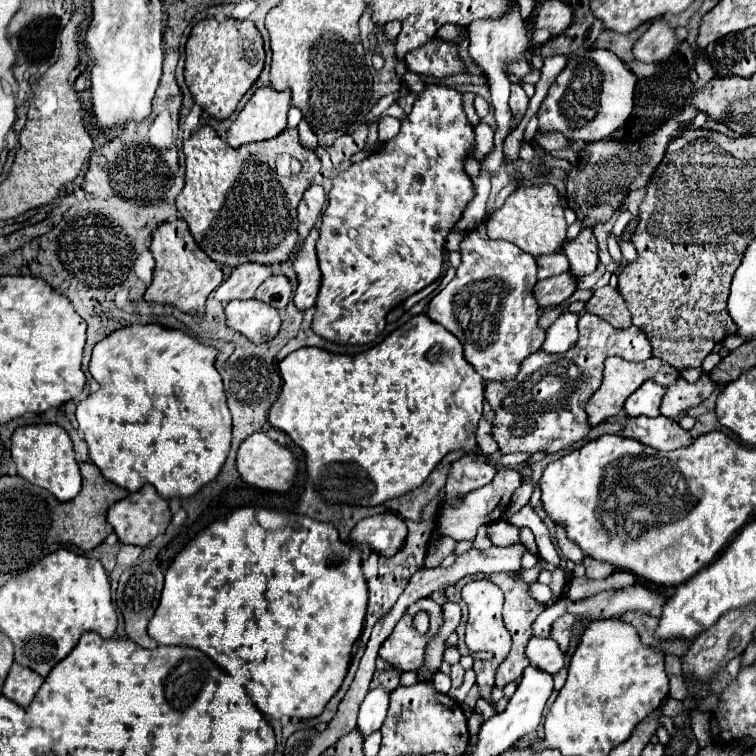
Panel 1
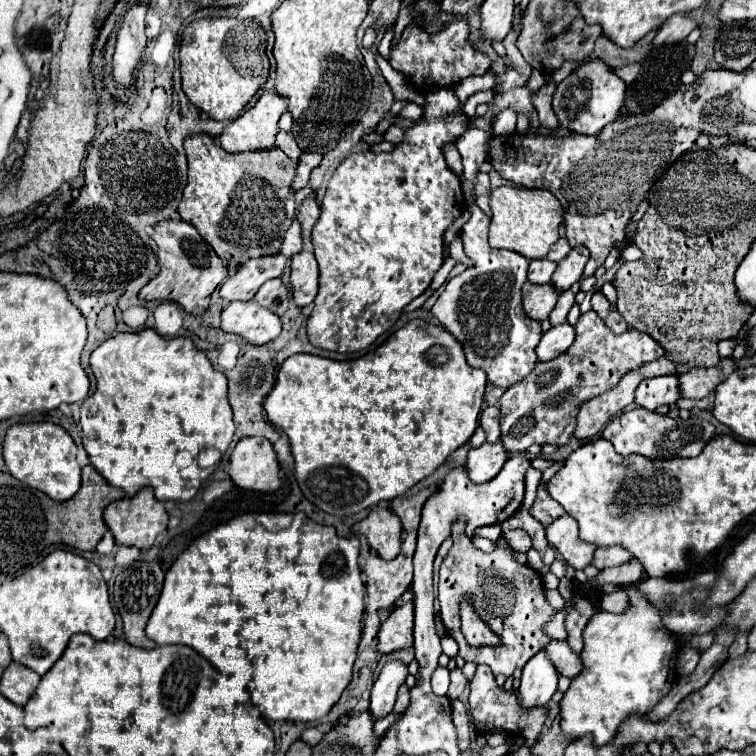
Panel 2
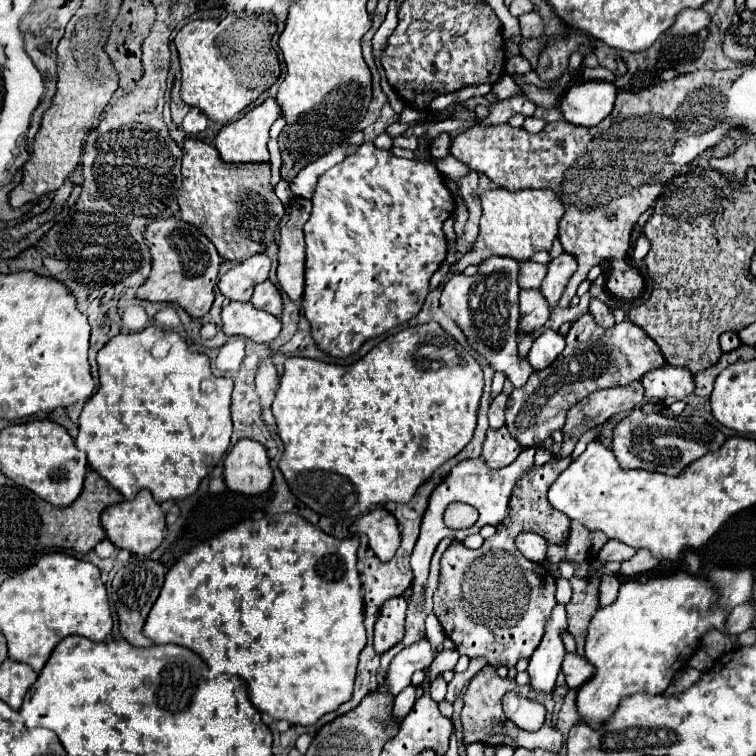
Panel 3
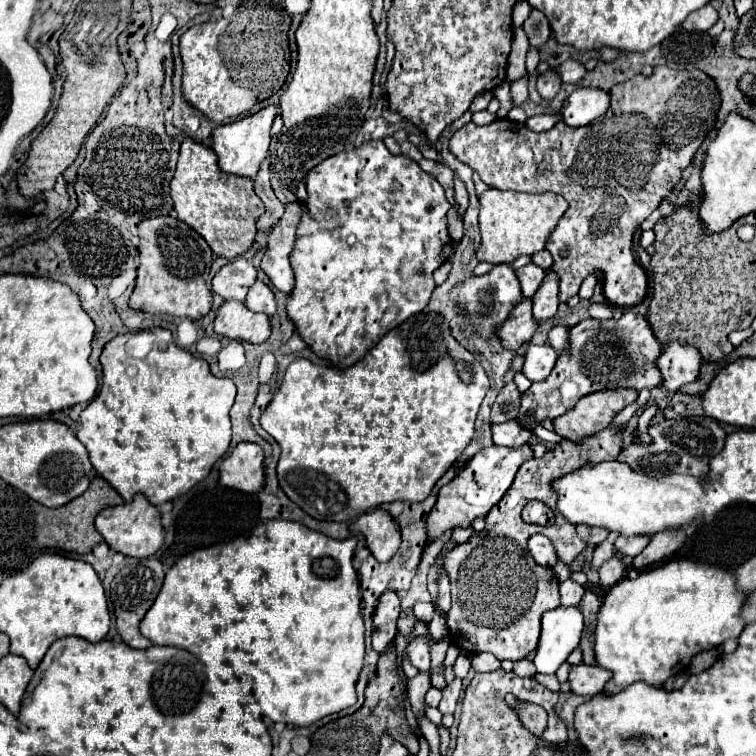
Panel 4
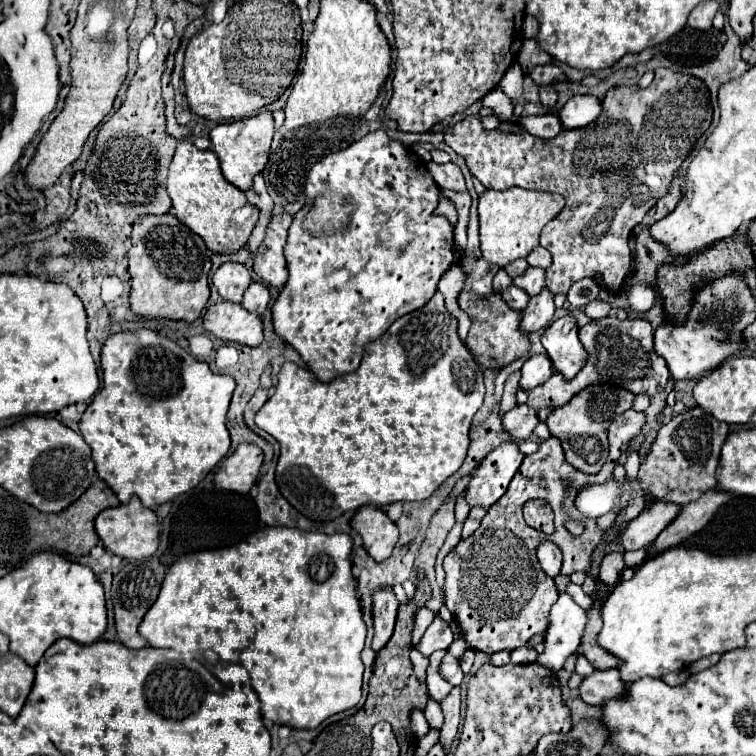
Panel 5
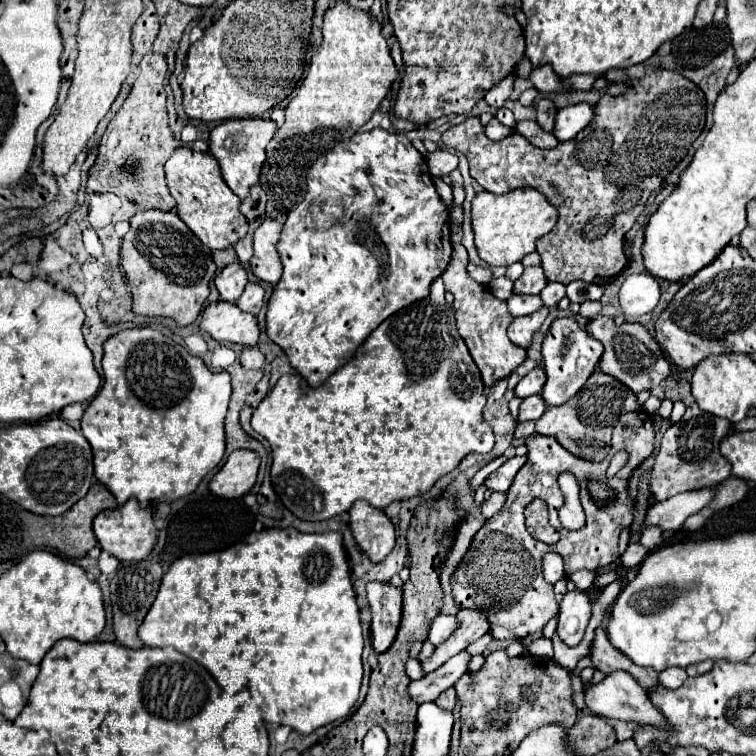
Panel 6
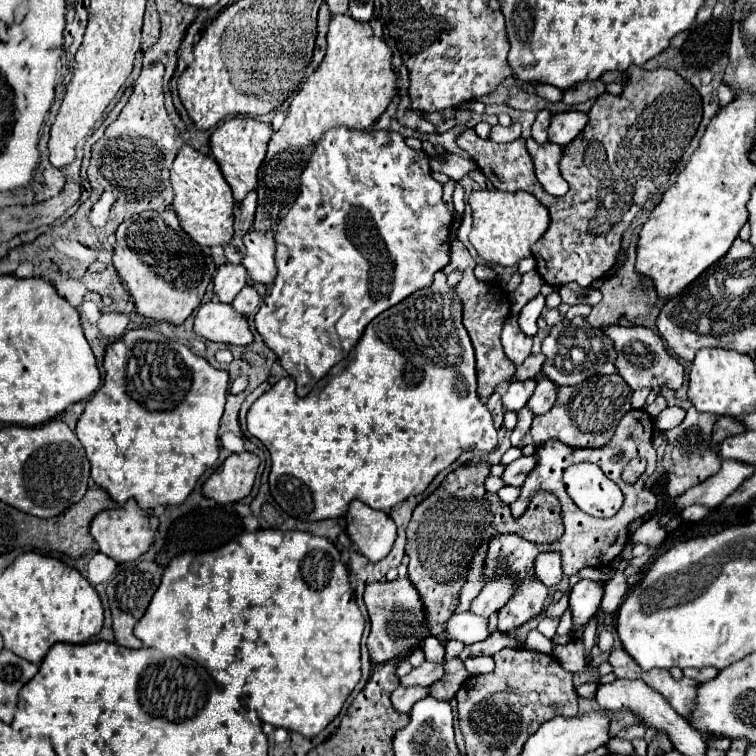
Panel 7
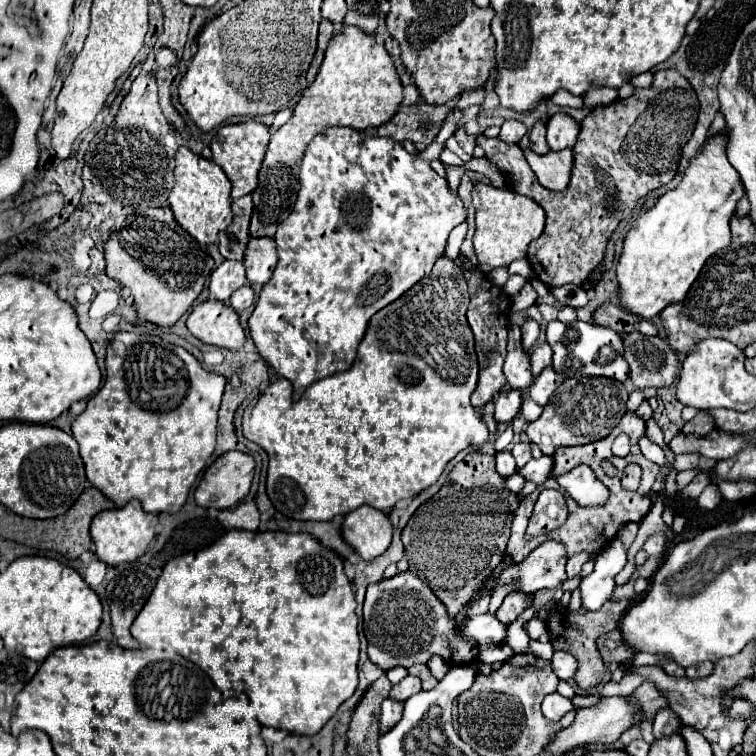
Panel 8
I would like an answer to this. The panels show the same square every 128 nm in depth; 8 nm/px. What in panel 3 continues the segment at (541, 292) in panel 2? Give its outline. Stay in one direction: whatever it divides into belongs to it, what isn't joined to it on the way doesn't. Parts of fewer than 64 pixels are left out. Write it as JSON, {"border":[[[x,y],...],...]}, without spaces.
{"border":[[[522,290],[520,292],[520,334],[530,334],[544,326],[550,310],[548,304],[540,298],[540,290]]]}

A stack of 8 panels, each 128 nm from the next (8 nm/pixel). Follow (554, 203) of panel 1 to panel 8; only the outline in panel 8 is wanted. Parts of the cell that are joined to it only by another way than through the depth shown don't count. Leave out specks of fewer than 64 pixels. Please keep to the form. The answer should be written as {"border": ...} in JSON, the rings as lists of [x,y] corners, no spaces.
{"border":[[[478,182],[472,190],[472,204],[476,208],[474,252],[478,258],[478,268],[484,274],[498,266],[508,266],[512,260],[526,258],[528,244],[544,230],[544,210],[534,200],[508,188],[494,188],[492,184]]]}

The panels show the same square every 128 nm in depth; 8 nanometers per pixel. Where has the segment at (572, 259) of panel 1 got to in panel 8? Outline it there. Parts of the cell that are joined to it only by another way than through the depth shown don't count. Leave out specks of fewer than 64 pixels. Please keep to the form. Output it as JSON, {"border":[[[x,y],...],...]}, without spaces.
{"border":[[[516,324],[508,328],[508,354],[504,360],[504,376],[506,376],[506,390],[526,390],[532,384],[530,360],[522,350],[520,326]]]}

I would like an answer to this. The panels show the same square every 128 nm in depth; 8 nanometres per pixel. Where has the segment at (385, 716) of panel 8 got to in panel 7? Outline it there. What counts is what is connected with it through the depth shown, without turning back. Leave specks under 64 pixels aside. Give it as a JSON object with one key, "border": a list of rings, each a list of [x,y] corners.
{"border":[[[412,686],[412,688],[396,688],[392,694],[390,694],[390,702],[394,706],[396,712],[400,714],[408,714],[408,710],[414,706],[416,700],[428,696],[428,688],[422,688],[422,686]]]}

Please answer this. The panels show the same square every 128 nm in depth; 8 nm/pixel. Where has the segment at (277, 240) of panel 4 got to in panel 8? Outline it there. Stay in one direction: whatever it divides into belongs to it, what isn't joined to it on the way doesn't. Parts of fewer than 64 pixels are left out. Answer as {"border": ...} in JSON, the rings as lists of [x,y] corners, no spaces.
{"border":[[[252,238],[244,254],[246,278],[250,284],[266,284],[276,266],[276,248],[272,238]]]}

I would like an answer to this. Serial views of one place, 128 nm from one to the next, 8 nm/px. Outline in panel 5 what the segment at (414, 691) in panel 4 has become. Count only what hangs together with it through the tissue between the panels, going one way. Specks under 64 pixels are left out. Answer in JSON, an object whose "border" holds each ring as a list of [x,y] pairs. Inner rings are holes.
{"border":[[[416,648],[410,650],[410,660],[412,660],[412,666],[416,670],[416,676],[424,682],[424,674],[426,674],[426,668],[428,668],[428,658],[424,654],[420,654]],[[414,709],[410,715],[410,726],[414,735],[418,739],[424,737],[429,732],[429,726],[423,711]]]}

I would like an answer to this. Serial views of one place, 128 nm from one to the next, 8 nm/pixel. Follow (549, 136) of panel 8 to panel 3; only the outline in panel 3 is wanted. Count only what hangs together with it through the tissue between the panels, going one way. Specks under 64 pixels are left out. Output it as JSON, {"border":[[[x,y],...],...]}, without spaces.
{"border":[[[576,82],[562,96],[558,110],[570,124],[596,126],[612,112],[616,92],[618,90],[612,82]]]}

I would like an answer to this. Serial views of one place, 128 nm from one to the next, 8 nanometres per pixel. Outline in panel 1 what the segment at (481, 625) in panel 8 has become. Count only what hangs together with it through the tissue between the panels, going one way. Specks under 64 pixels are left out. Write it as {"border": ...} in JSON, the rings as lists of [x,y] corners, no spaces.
{"border":[[[376,686],[364,698],[358,714],[358,728],[364,734],[364,738],[380,730],[388,712],[388,700],[390,700],[390,692],[384,686]]]}

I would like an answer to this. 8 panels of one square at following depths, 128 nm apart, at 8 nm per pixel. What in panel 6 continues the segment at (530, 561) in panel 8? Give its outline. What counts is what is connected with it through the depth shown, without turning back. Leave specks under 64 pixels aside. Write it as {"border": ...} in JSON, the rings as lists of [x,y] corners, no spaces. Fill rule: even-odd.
{"border":[[[548,552],[542,562],[542,572],[544,572],[546,582],[550,582],[550,584],[556,584],[560,578],[564,578],[566,574],[564,574],[562,556],[558,556],[556,552]],[[464,608],[458,612],[460,618],[460,626],[456,630],[456,634],[452,634],[446,642],[442,642],[436,652],[422,662],[422,674],[430,674],[434,670],[438,670],[448,658],[456,656],[458,652],[466,650],[466,646],[470,646],[472,642],[476,642],[482,634],[486,634],[488,630],[488,618],[482,610],[476,608]]]}

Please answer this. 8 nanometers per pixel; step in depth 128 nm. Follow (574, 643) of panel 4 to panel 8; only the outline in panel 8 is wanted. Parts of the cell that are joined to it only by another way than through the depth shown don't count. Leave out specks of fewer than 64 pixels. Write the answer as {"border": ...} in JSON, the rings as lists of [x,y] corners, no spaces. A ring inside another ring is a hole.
{"border":[[[616,536],[594,562],[594,572],[580,582],[582,590],[582,606],[588,610],[600,610],[604,602],[610,600],[616,582],[614,576],[626,566],[626,548]],[[530,640],[527,652],[544,660],[551,660],[554,650],[551,642],[541,643]]]}

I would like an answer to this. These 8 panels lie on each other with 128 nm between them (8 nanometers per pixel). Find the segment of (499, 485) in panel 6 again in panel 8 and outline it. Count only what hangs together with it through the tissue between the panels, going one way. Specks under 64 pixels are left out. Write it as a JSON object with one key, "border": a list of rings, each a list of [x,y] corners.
{"border":[[[542,456],[538,460],[530,460],[524,468],[520,468],[518,472],[526,478],[532,480],[536,484],[544,484],[550,476],[552,476],[552,468],[554,468],[554,460],[552,456]]]}

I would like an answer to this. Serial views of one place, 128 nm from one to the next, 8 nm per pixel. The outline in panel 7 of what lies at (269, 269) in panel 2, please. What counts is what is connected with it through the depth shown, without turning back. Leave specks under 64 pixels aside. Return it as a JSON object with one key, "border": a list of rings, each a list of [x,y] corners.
{"border":[[[222,264],[214,276],[214,294],[220,302],[232,302],[238,290],[248,284],[248,272],[242,264]]]}

